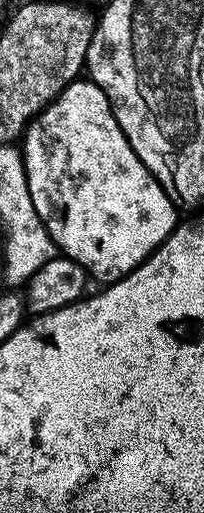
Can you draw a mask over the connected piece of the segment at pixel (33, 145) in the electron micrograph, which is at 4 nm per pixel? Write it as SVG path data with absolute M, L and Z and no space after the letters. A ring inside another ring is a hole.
M76 80L69 83L54 102L44 107L35 118L27 123L26 131L21 138L21 151L24 170L27 173L29 196L32 197L33 207L36 208L37 216L42 220L44 228L48 230L49 236L55 241L58 249L66 257L71 258L77 264L81 264L81 268L86 270L94 281L96 278L99 284L116 282L118 278L124 278L126 274L136 270L174 232L177 225L177 217L175 218L176 203L163 191L159 181L149 172L149 168L145 168L143 161L133 152L129 140L121 132L121 128L113 116L111 101L105 96L105 92L101 92L101 88L96 82Z

